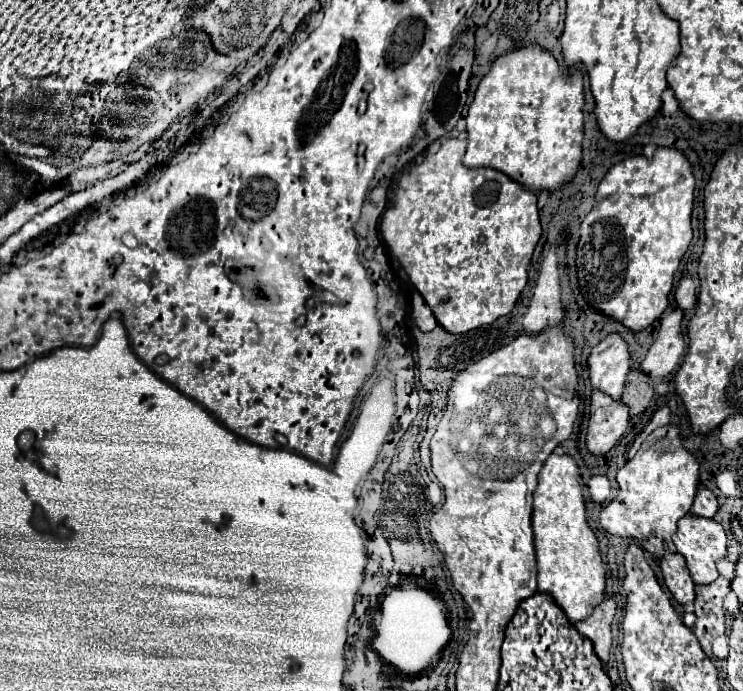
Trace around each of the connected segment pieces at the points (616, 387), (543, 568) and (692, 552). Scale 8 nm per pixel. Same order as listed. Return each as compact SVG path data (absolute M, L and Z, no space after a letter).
M616 332L606 336L598 346L592 348L588 368L594 388L610 394L614 400L620 398L630 372L628 342Z
M550 454L538 474L538 488L534 490L534 514L532 530L536 536L536 562L538 562L538 590L552 594L552 598L562 606L570 622L584 620L592 608L602 600L606 588L606 568L600 556L598 538L586 520L586 502L582 494L578 464L570 454Z
M686 514L672 540L676 552L686 558L694 584L710 584L718 578L716 562L726 554L726 532L718 522Z

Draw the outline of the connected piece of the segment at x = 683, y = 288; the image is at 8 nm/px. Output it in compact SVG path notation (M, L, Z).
M692 278L680 280L674 296L676 296L676 302L678 302L680 310L684 310L684 312L694 310L694 306L696 306L696 288L694 288Z

